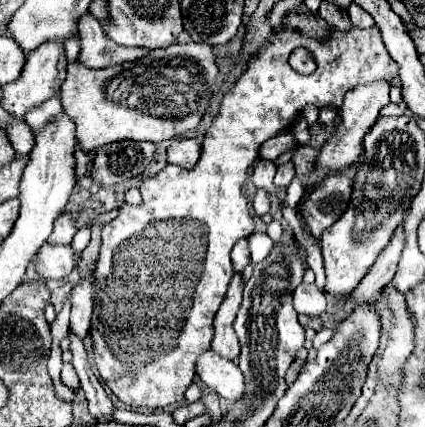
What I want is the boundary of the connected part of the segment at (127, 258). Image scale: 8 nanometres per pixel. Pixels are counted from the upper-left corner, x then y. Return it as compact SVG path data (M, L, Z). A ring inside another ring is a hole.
M354 25L348 31L330 29L322 39L300 33L292 27L280 27L246 59L244 73L222 97L220 111L204 133L198 163L190 169L166 165L156 175L142 181L140 205L120 205L118 217L108 221L102 229L90 335L94 341L92 347L98 373L122 403L158 409L184 401L184 391L194 379L194 361L214 339L214 315L224 301L234 275L230 251L238 239L254 233L254 217L248 211L246 185L250 171L258 161L260 145L282 131L290 131L306 105L314 105L316 109L332 107L340 113L348 89L372 81L388 81L390 87L394 87L396 79L398 63L388 55L378 25L372 29L360 29ZM296 47L312 49L317 64L312 75L300 75L288 65L288 57Z

